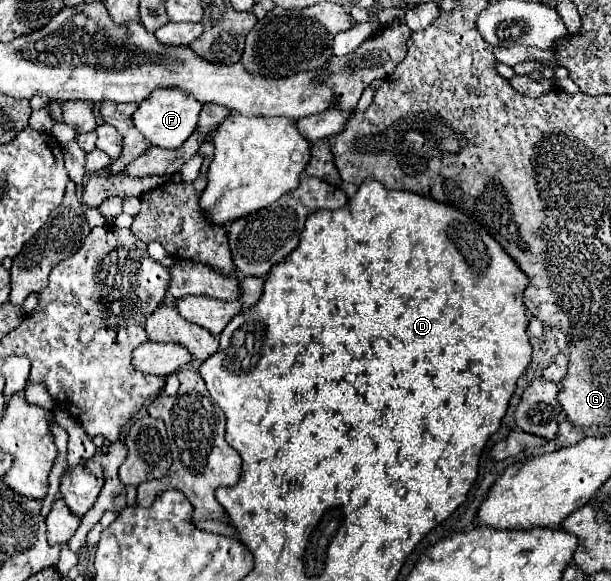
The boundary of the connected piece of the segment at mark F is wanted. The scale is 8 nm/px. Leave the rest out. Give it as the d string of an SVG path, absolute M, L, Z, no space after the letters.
M160 88L160 90L154 90L144 102L140 102L134 114L134 126L146 136L146 140L152 146L174 150L174 148L180 148L184 140L196 130L200 110L202 110L202 104L194 96L188 96L184 90Z

